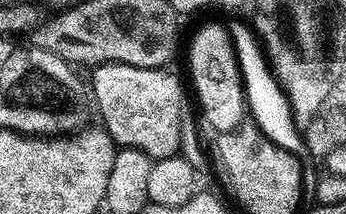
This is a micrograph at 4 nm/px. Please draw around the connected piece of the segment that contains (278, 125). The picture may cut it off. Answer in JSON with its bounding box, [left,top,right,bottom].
[230,20,318,198]

